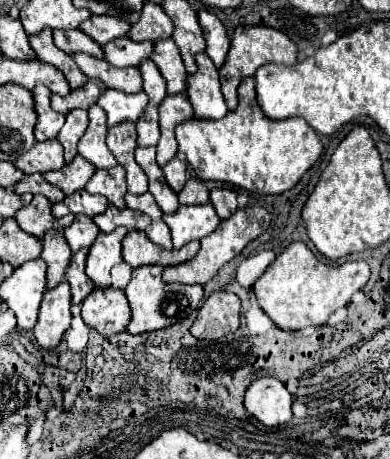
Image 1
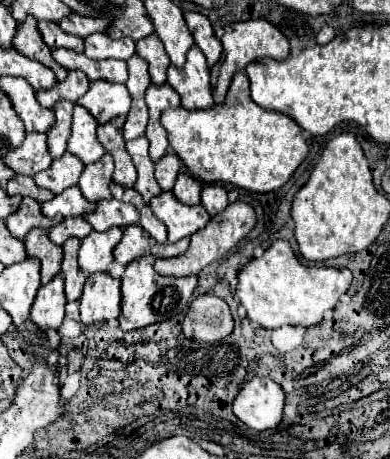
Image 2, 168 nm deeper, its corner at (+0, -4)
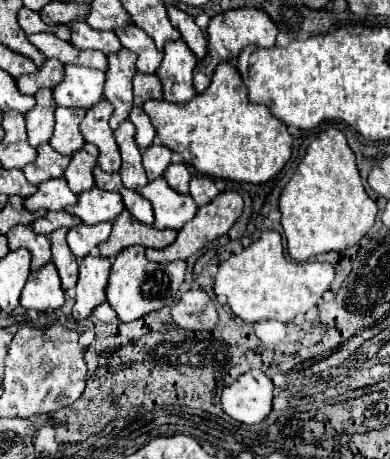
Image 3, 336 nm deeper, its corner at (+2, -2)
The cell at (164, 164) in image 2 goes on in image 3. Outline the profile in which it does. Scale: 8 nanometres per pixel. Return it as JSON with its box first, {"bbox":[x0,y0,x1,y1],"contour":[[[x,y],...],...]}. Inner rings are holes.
{"bbox":[143,143,173,181],"contour":[[[153,143],[151,147],[147,147],[143,151],[143,167],[147,171],[149,181],[163,177],[167,165],[171,165],[171,155],[173,155],[171,149],[167,149],[165,145],[159,145],[159,143]]]}

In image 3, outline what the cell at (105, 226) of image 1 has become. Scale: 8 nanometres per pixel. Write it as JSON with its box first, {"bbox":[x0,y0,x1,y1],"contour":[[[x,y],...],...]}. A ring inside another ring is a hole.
{"bbox":[67,187,123,225],"contour":[[[99,187],[79,195],[79,203],[67,209],[71,215],[77,215],[85,225],[97,225],[103,221],[113,221],[123,211],[123,197],[119,193],[109,193]]]}

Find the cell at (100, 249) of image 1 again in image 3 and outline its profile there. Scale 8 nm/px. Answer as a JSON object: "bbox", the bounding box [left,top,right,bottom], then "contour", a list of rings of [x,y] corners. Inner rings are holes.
{"bbox":[67,223,111,259],"contour":[[[101,223],[101,225],[79,225],[69,229],[67,233],[67,243],[71,253],[81,259],[87,257],[91,253],[95,253],[95,249],[99,247],[99,243],[107,241],[107,237],[111,235],[111,223]]]}

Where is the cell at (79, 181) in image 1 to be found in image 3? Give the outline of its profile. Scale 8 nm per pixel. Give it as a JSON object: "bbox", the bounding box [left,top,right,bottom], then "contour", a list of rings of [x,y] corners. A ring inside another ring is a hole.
{"bbox":[23,145,69,185],"contour":[[[39,145],[37,147],[37,159],[23,167],[23,173],[31,185],[41,185],[43,181],[63,177],[63,169],[67,169],[69,157],[57,153],[49,145]]]}

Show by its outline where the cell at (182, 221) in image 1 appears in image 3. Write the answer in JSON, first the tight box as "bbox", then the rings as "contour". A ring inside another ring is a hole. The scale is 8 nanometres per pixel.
{"bbox":[137,179,197,231],"contour":[[[155,179],[149,185],[137,189],[145,199],[151,201],[155,211],[155,229],[175,229],[179,231],[197,213],[197,205],[191,195],[175,193],[167,181]]]}

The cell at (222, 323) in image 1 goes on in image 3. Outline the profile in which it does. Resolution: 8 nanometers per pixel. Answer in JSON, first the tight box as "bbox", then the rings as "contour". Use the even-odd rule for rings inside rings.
{"bbox":[171,289,219,331],"contour":[[[203,289],[187,291],[171,309],[173,321],[187,331],[211,331],[219,323],[219,313]]]}

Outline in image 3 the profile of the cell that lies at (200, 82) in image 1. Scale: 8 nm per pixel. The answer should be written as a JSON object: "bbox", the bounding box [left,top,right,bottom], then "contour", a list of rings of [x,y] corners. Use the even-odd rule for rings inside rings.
{"bbox":[157,39,197,103],"contour":[[[181,39],[167,41],[163,49],[163,61],[157,69],[157,75],[163,83],[165,101],[169,103],[185,103],[191,101],[195,93],[193,71],[197,67],[197,57],[183,45]]]}

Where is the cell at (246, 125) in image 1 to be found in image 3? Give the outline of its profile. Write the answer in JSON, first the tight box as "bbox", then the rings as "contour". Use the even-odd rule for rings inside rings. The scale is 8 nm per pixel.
{"bbox":[143,63,293,183],"contour":[[[231,63],[217,65],[211,87],[193,101],[147,101],[143,109],[149,113],[159,141],[179,153],[187,165],[213,179],[265,183],[273,179],[291,157],[293,137],[287,127],[265,105],[249,103],[239,71]]]}

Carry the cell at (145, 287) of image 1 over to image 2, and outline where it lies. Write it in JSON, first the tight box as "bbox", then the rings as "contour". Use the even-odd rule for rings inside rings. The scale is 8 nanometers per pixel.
{"bbox":[119,255,197,331],"contour":[[[143,255],[125,267],[125,273],[121,277],[121,315],[119,315],[123,331],[133,331],[139,327],[147,327],[151,323],[159,323],[189,309],[189,299],[193,295],[193,289],[197,287],[197,277],[195,275],[163,277],[153,269],[153,263],[155,263],[153,255]]]}

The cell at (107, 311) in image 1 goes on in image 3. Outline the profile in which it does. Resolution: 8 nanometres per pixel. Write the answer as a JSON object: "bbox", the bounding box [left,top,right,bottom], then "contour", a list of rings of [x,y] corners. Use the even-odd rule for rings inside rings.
{"bbox":[73,255,111,321],"contour":[[[87,255],[79,261],[79,281],[77,281],[77,297],[73,305],[75,321],[87,319],[97,305],[107,303],[107,277],[111,273],[111,263],[105,257]]]}

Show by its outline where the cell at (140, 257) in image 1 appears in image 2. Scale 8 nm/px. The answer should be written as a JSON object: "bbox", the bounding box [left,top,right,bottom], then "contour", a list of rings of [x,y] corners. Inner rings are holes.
{"bbox":[113,225,189,265],"contour":[[[127,225],[123,229],[123,239],[113,251],[113,259],[121,265],[131,263],[141,255],[153,257],[177,257],[183,255],[189,247],[189,237],[179,239],[179,243],[157,243],[141,225]]]}

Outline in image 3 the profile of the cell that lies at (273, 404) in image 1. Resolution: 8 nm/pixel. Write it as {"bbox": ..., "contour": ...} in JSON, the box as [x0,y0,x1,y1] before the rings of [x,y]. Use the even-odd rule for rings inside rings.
{"bbox":[223,369,273,425],"contour":[[[251,369],[223,389],[223,411],[235,421],[257,425],[273,409],[273,381],[259,369]]]}

